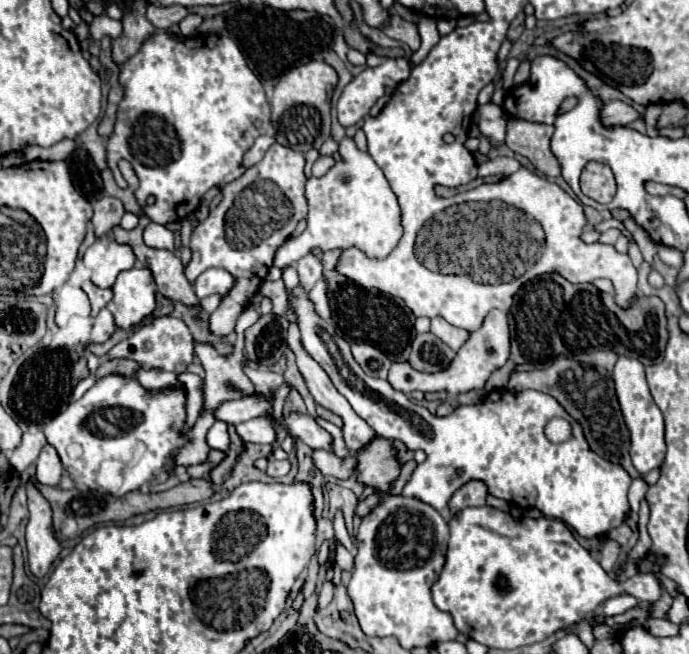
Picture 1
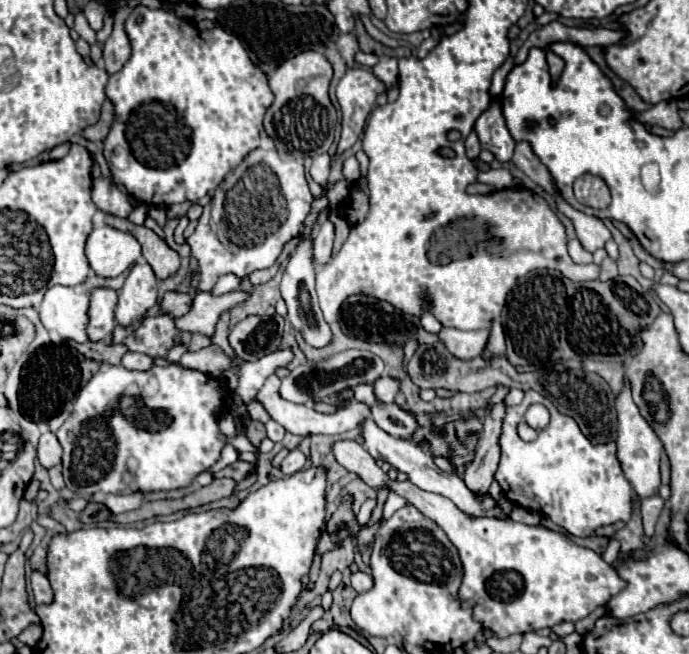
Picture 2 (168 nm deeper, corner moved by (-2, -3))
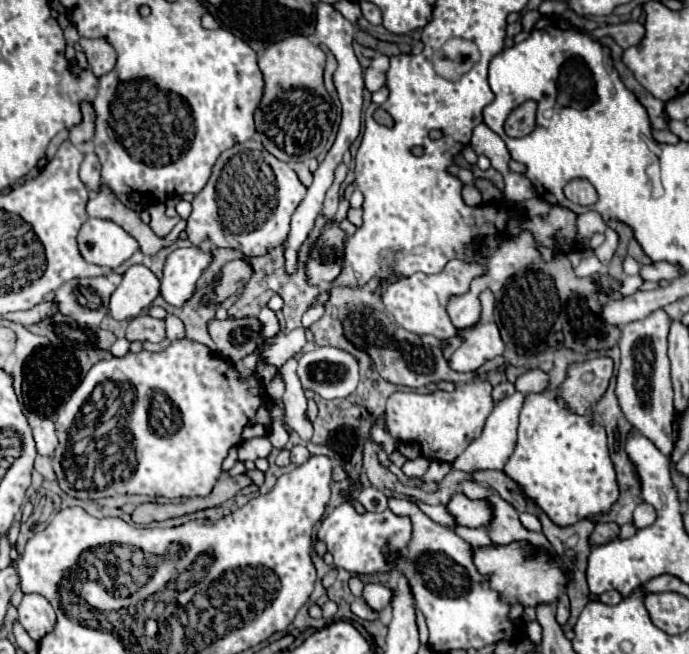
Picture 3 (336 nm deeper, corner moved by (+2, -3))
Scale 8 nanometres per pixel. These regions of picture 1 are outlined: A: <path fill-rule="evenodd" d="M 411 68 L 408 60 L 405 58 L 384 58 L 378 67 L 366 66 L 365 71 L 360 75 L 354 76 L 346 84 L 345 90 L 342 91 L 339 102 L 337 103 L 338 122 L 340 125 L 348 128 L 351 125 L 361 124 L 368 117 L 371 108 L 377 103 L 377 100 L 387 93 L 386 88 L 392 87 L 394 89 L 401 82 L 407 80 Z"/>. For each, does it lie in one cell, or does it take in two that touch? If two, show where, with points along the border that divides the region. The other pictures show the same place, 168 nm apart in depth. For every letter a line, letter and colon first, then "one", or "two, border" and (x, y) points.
A: one

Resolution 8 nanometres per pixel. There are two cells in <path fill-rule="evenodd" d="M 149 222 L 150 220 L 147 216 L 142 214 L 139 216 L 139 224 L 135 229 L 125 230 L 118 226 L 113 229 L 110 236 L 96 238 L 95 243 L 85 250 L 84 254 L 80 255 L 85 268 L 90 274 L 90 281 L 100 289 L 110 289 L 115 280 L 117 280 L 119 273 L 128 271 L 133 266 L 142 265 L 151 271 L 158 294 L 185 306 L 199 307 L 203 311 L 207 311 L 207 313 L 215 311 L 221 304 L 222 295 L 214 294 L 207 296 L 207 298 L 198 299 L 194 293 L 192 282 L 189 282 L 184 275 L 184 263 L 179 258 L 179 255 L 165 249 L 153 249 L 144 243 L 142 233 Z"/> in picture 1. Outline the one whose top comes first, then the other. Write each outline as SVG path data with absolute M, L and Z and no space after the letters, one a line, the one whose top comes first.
M142 214L139 216L139 224L135 229L125 230L122 227L118 226L113 229L111 232L112 238L117 241L117 243L129 245L132 247L133 254L135 254L137 265L145 266L151 271L153 275L153 280L155 280L157 293L163 295L163 297L167 297L167 299L171 299L176 303L182 303L182 305L190 306L190 307L199 307L203 309L203 311L207 311L207 313L215 311L217 307L221 304L222 295L211 295L207 296L207 298L198 299L197 295L194 293L192 282L187 280L187 277L184 275L184 263L179 258L177 253L166 251L165 249L158 249L148 247L147 244L144 243L142 239L143 230L148 225L150 220Z
M111 235L96 238L80 256L90 274L90 281L100 289L112 288L119 273L137 265L132 247L117 243Z

